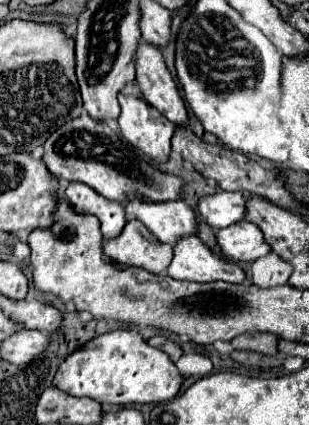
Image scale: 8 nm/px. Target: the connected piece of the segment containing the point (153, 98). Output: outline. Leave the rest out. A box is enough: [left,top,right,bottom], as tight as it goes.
[135,41,187,123]

